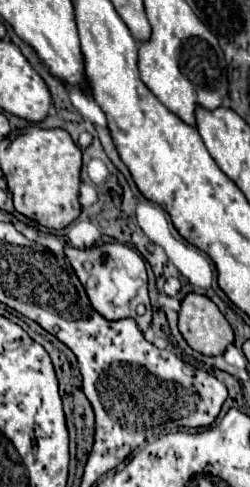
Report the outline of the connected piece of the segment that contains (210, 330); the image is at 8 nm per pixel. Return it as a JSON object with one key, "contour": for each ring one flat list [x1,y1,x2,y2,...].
{"contour":[[196,292,184,296,178,326,188,346,206,356,222,354,234,340,234,332,218,306,208,296]]}

